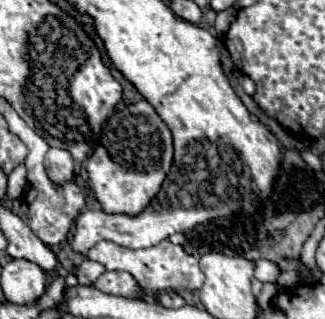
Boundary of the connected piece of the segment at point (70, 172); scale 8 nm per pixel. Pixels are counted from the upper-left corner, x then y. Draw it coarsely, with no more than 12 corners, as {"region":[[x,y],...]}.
{"region":[[50,148],[44,160],[48,178],[62,186],[76,180],[70,152]]}

